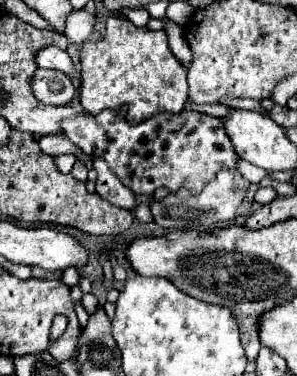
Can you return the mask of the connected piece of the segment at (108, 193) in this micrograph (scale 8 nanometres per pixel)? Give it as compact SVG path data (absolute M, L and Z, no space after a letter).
M94 157L93 168L97 170L97 194L105 198L113 206L121 206L125 210L135 210L135 194L121 184L121 180L111 172L111 168L103 162L102 158Z

